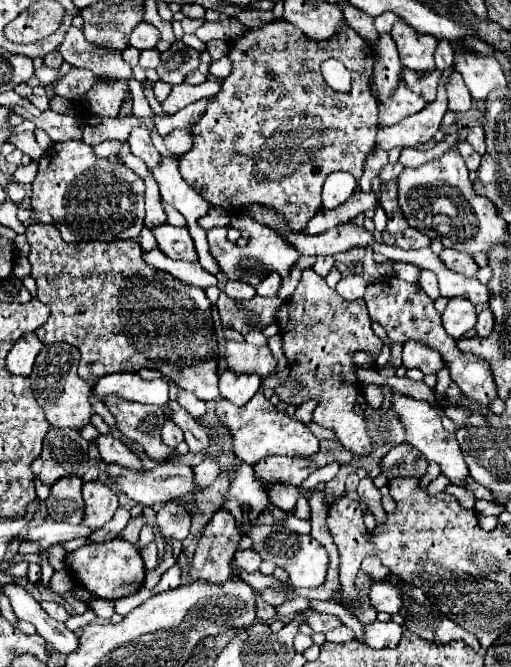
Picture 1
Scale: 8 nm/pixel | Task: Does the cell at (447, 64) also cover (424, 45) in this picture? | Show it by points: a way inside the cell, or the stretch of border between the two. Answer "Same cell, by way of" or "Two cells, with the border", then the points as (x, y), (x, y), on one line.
Two cells, with the border (436, 69), (434, 53), (440, 41)

